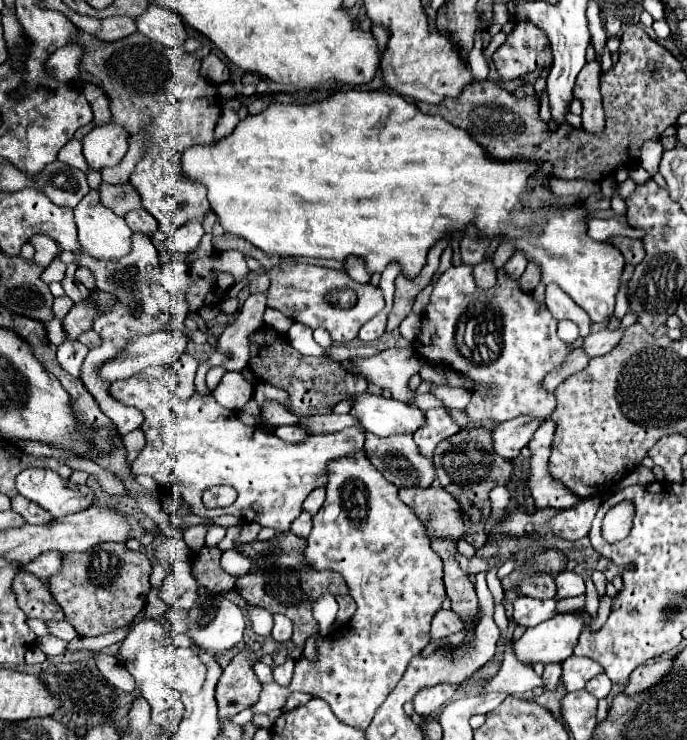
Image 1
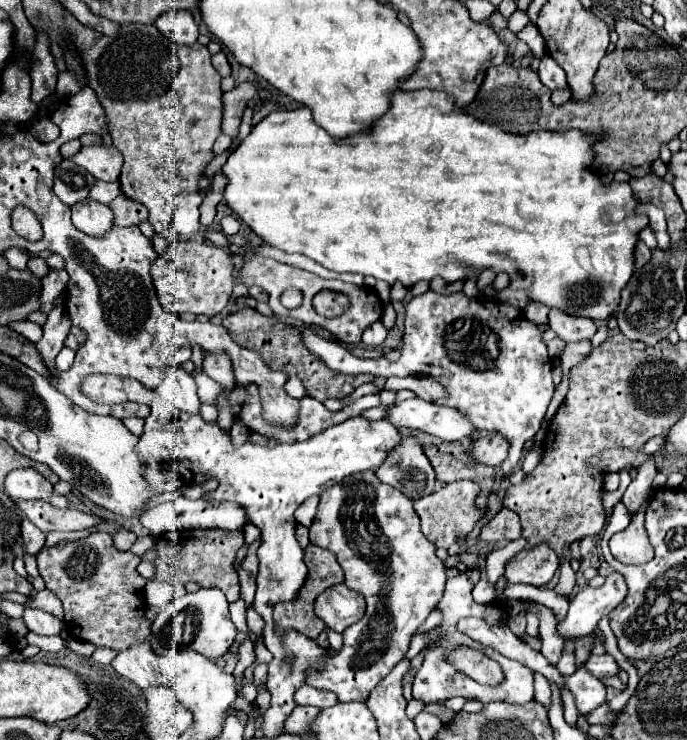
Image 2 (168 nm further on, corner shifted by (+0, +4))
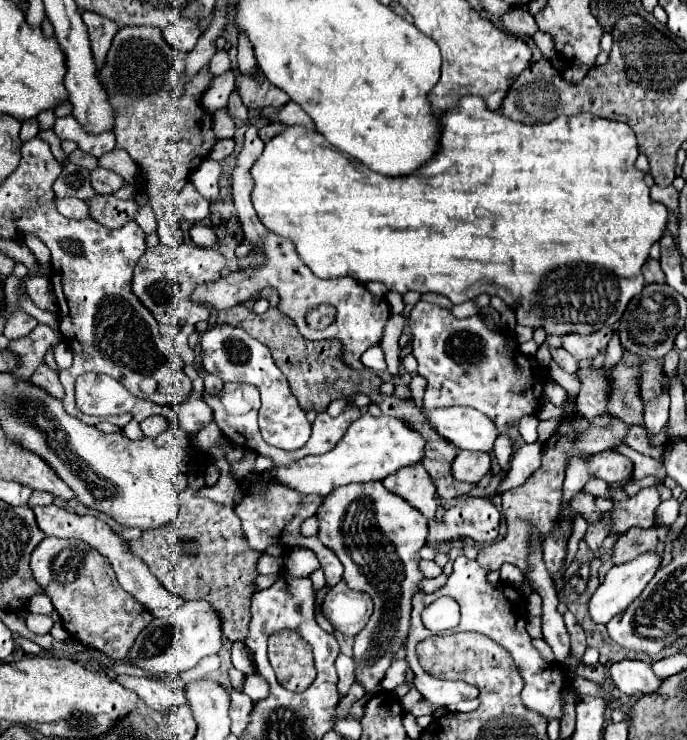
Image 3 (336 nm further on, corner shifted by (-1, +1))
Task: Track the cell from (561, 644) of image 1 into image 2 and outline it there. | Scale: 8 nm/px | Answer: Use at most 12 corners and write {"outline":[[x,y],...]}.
{"outline":[[611,572],[601,588],[585,588],[557,626],[563,638],[587,636],[627,596]]}

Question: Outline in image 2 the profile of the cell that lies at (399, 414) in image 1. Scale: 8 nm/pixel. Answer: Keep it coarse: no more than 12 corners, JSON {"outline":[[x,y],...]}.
{"outline":[[421,398],[389,406],[387,420],[447,442],[477,430],[457,408]]}

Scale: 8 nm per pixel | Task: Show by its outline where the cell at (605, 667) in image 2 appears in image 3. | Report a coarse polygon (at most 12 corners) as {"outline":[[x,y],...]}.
{"outline":[[616,661],[608,667],[626,695],[654,693],[662,683],[646,661]]}

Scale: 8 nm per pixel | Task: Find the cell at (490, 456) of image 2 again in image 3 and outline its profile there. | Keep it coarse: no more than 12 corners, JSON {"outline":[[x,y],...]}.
{"outline":[[458,451],[452,475],[478,483],[492,465],[490,453]]}

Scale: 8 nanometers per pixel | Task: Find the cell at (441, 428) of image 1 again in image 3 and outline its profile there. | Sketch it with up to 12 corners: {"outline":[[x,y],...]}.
{"outline":[[418,301],[424,407],[474,407],[516,443],[566,391],[480,315]]}

